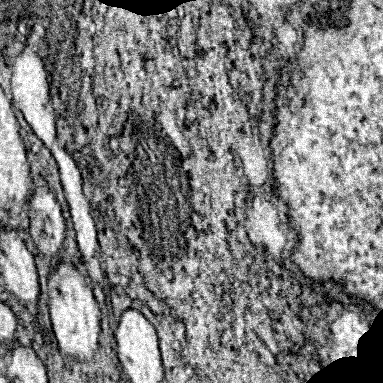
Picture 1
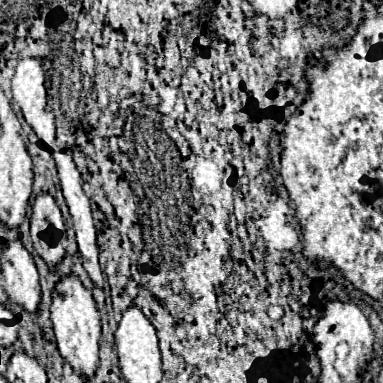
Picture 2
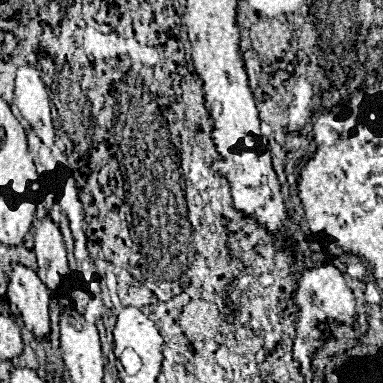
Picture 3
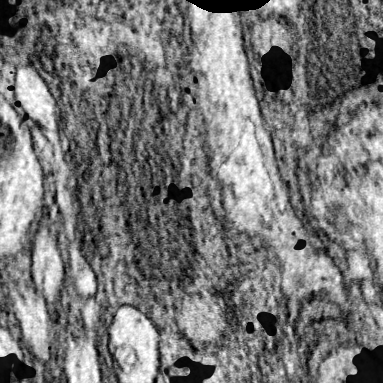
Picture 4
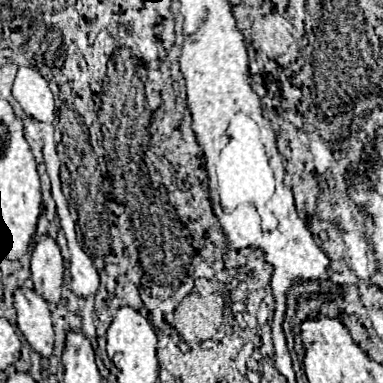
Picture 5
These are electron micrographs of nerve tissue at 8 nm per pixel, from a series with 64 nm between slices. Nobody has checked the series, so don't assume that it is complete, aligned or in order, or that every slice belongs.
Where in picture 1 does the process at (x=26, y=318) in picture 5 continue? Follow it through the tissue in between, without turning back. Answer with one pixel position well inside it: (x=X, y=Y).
(x=16, y=264)

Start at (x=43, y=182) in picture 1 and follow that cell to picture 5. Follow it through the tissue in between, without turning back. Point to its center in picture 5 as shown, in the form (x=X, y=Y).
(x=47, y=263)

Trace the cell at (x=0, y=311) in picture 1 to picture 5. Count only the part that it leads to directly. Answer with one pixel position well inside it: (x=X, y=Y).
(x=2, y=344)

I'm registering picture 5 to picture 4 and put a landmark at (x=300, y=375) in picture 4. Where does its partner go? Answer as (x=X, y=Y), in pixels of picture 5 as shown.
(x=296, y=371)

